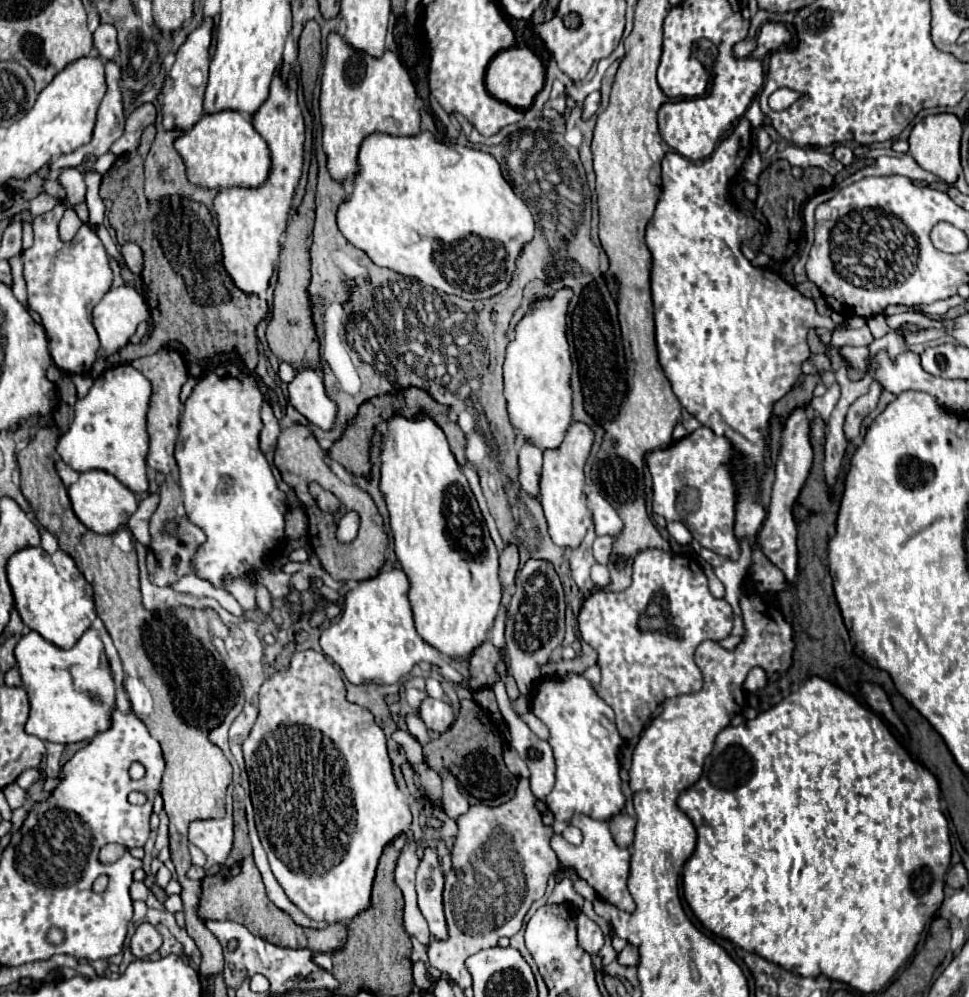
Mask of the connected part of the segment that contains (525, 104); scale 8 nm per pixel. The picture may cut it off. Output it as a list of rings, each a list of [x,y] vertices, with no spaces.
[[[516,45],[512,49],[500,51],[486,73],[486,89],[490,91],[490,95],[514,109],[522,109],[526,111],[534,97],[538,95],[538,91],[542,91],[542,81],[544,81],[544,73],[540,71],[540,63],[538,57],[534,57],[534,53],[528,53],[522,45]]]

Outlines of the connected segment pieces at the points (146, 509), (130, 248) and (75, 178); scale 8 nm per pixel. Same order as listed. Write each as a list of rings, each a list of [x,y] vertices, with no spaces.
[[[148,495],[144,501],[140,501],[136,513],[130,517],[128,521],[128,527],[132,531],[132,535],[136,537],[136,541],[140,541],[144,547],[150,545],[150,531],[148,531],[148,525],[150,525],[150,517],[154,513],[154,509],[158,507],[158,495]]]
[[[124,243],[122,245],[122,255],[124,255],[126,265],[134,273],[140,273],[142,271],[142,249],[136,243]]]
[[[66,168],[58,178],[66,191],[67,202],[71,205],[85,201],[86,185],[83,174],[77,168]]]

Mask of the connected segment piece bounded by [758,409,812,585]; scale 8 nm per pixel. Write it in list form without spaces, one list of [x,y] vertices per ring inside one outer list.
[[[796,409],[788,417],[786,427],[784,427],[782,437],[780,437],[780,449],[778,449],[776,463],[774,463],[776,481],[772,487],[772,501],[770,501],[770,509],[768,509],[768,517],[764,521],[764,527],[760,529],[760,535],[758,535],[762,553],[784,573],[784,579],[788,585],[792,585],[796,579],[796,559],[798,559],[796,521],[792,515],[792,507],[798,499],[798,493],[800,493],[800,489],[808,477],[810,465],[812,465],[812,447],[810,447],[810,439],[808,439],[808,429],[810,429],[808,413],[804,409]]]

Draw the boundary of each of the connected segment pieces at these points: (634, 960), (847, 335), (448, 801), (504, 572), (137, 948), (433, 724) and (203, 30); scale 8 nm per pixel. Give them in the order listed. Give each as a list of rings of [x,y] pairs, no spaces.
[[[626,945],[626,949],[618,955],[618,961],[622,965],[638,965],[638,949],[632,945]]]
[[[868,327],[862,329],[840,329],[832,333],[830,347],[840,349],[844,345],[870,345],[872,343],[872,333]]]
[[[444,779],[444,813],[450,819],[458,819],[460,815],[464,815],[468,811],[468,801],[466,797],[458,791],[454,779]]]
[[[508,545],[500,553],[500,581],[504,587],[514,585],[518,573],[518,549],[514,545]]]
[[[150,923],[138,925],[138,929],[130,941],[130,949],[138,959],[144,959],[144,957],[156,953],[160,949],[160,945],[162,945],[162,935]]]
[[[426,697],[422,703],[420,703],[420,709],[418,709],[424,725],[432,731],[438,731],[438,733],[444,733],[448,731],[448,727],[452,725],[454,721],[454,713],[452,713],[452,707],[446,703],[446,701],[438,701],[438,699],[432,699],[432,697]]]
[[[204,19],[204,23],[188,35],[186,43],[178,49],[176,61],[164,81],[162,93],[158,95],[160,111],[162,111],[162,125],[166,131],[180,129],[188,131],[192,129],[200,117],[202,117],[202,97],[208,77],[208,65],[210,65],[210,31],[212,31],[212,19]]]

